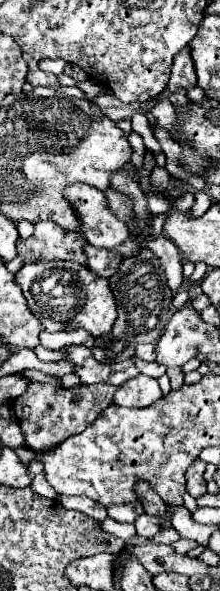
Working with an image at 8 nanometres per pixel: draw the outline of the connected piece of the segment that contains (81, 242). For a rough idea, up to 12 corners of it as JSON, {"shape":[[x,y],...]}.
{"shape":[[39,221],[17,239],[23,263],[61,259],[85,267],[81,233]]}

